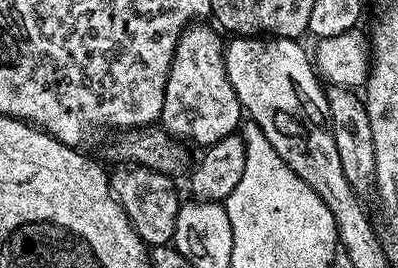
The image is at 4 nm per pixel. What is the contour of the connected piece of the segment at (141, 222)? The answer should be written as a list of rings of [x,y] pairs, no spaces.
[[[123,164],[110,173],[110,186],[128,215],[132,227],[147,246],[169,245],[176,231],[176,215],[180,208],[178,193],[174,190],[175,178],[169,173],[161,173],[143,165]]]

